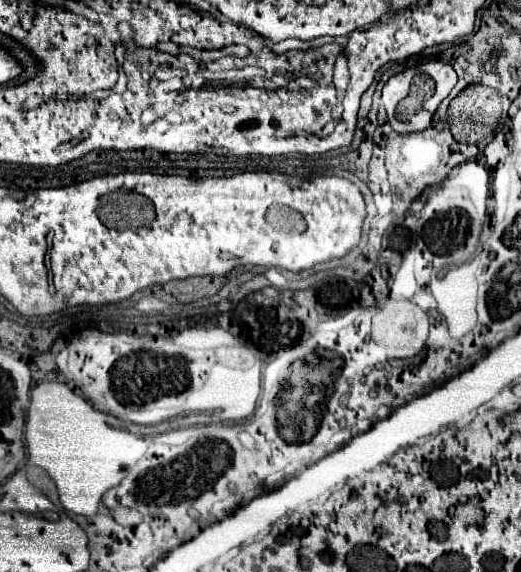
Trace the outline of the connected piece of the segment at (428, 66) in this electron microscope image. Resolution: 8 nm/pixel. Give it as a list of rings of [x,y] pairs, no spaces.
[[[426,62],[426,64],[420,64],[416,68],[408,68],[396,76],[392,76],[382,90],[382,102],[388,112],[388,120],[390,120],[392,128],[398,134],[420,132],[420,130],[428,128],[440,102],[456,86],[456,80],[458,78],[456,78],[454,68],[446,62]]]

